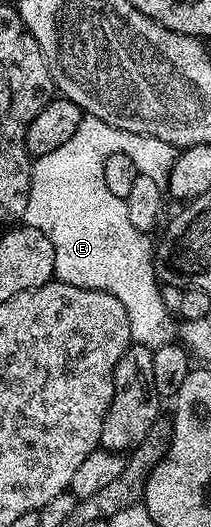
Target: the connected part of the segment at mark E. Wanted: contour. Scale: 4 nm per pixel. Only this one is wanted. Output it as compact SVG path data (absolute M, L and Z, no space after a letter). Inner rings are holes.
M85 115L74 132L74 138L70 138L66 146L58 146L58 150L37 157L33 161L30 194L27 195L26 210L22 220L27 227L40 230L54 246L55 279L70 286L102 290L118 298L118 302L126 306L133 341L155 350L177 339L176 324L172 321L173 313L168 313L168 308L164 305L164 296L160 293L162 285L156 279L153 241L148 241L149 237L132 225L124 200L111 193L106 186L105 164L110 154L126 154L126 158L134 162L139 175L167 182L170 170L174 170L178 149L170 142L162 142L162 138L134 134L130 130L118 130L98 118Z

